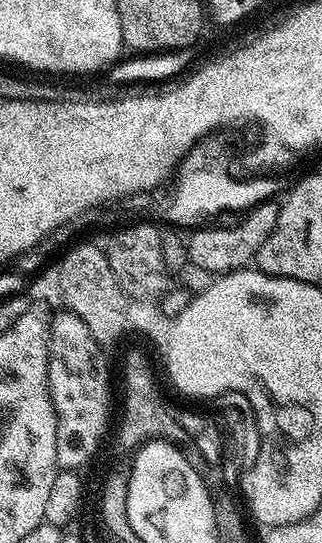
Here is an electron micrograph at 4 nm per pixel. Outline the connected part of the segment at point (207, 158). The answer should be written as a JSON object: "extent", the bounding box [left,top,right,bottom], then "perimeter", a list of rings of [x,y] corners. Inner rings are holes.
{"extent":[160,134,277,225],"perimeter":[[[214,134],[207,136],[207,142],[203,143],[200,140],[197,141],[197,144],[188,151],[187,154],[181,159],[179,166],[176,168],[175,171],[175,178],[172,180],[173,183],[173,192],[170,193],[169,196],[165,199],[165,204],[161,207],[161,215],[160,217],[166,224],[169,225],[178,225],[177,223],[197,223],[200,224],[202,221],[200,219],[205,219],[208,215],[217,215],[220,211],[241,211],[244,212],[246,209],[252,209],[257,206],[258,203],[264,203],[266,201],[272,200],[274,198],[273,194],[277,191],[277,183],[273,179],[259,179],[260,177],[250,177],[245,184],[237,184],[237,183],[230,183],[228,179],[228,175],[225,173],[225,159],[226,159],[226,146],[224,140],[219,140],[215,138]]]}

